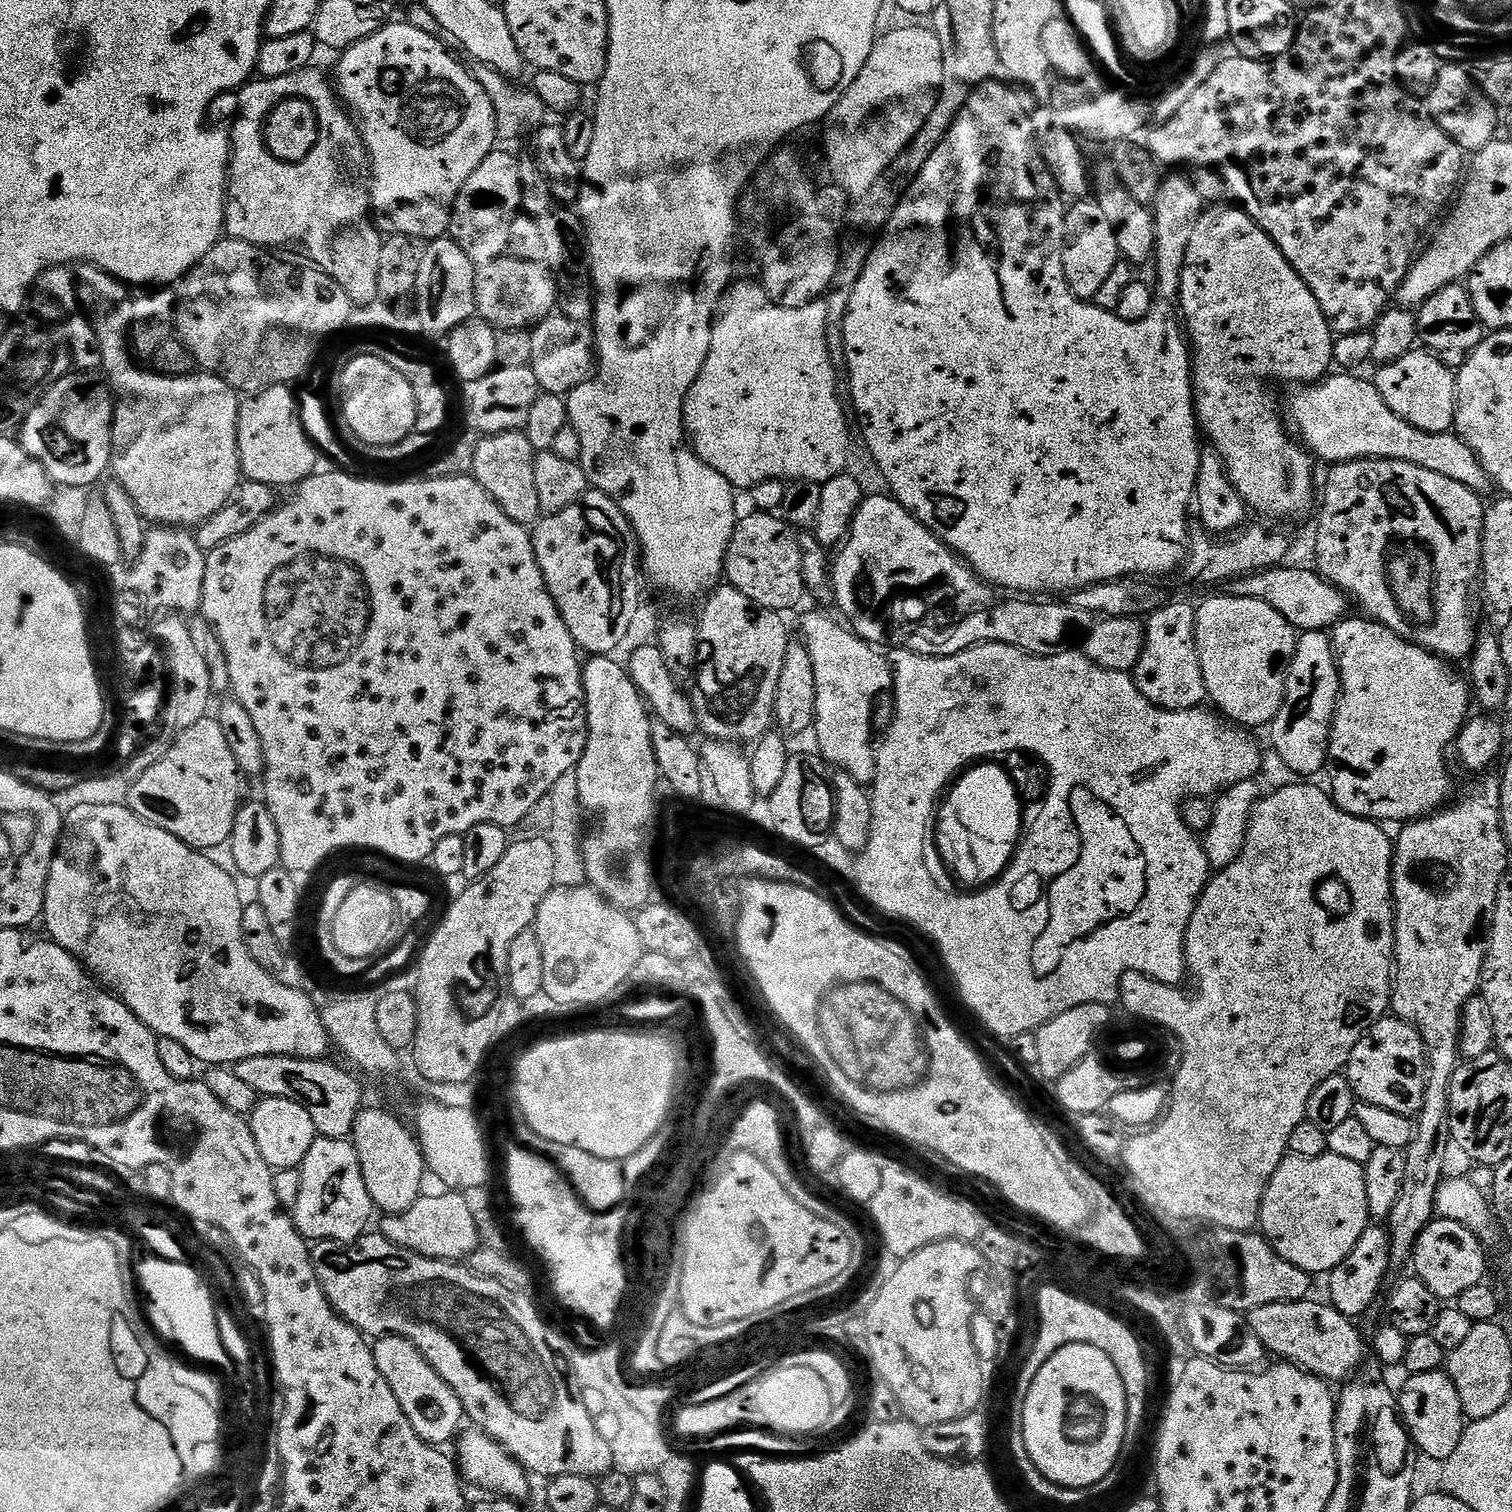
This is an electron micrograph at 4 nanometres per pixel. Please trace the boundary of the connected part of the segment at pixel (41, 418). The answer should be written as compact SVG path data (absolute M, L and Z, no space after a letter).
M63 383L54 385L48 390L24 419L18 429L18 442L36 461L48 471L48 477L53 485L62 487L82 487L91 489L92 483L103 472L109 471L112 462L112 414L114 397L107 383L101 384L72 384L64 388Z

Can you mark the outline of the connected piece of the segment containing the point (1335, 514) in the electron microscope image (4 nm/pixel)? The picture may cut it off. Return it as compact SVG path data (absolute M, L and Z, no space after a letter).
M1363 458L1356 460L1343 460L1340 464L1331 465L1327 469L1328 481L1324 484L1324 501L1320 504L1320 521L1316 524L1316 564L1320 576L1324 577L1329 583L1337 586L1341 591L1347 594L1353 601L1355 599L1360 603L1359 611L1363 613L1365 617L1379 620L1390 630L1394 630L1400 636L1406 638L1412 644L1422 646L1428 652L1434 652L1437 656L1443 656L1445 660L1449 662L1457 662L1463 658L1471 657L1472 648L1476 645L1477 629L1472 628L1472 583L1479 581L1482 576L1482 542L1484 541L1484 509L1486 507L1485 501L1480 501L1480 496L1475 492L1475 487L1472 484L1463 484L1458 482L1454 478L1446 478L1446 474L1438 474L1434 470L1426 470L1422 466L1417 464L1411 464L1405 460L1389 460L1387 458Z

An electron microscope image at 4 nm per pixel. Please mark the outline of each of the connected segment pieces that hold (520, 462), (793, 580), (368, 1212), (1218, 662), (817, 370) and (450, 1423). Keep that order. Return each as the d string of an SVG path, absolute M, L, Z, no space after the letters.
M523 431L497 432L485 435L478 442L478 450L474 450L474 466L471 475L475 476L477 482L496 499L498 506L502 506L502 510L506 510L506 514L510 514L510 518L514 518L514 522L532 526L542 515L542 509L538 502L538 482L534 482L534 470L537 463L538 453L532 449L530 438L526 438Z
M752 512L749 516L741 515L739 517L734 534L730 538L728 552L724 556L723 575L726 580L728 576L727 583L731 587L746 594L746 598L750 598L754 603L761 604L764 608L785 610L784 608L794 607L803 596L806 596L804 575L802 574L804 555L800 552L800 541L793 525L779 515L776 516L771 516L768 512Z
M320 1136L314 1142L314 1146L310 1146L306 1158L299 1165L299 1170L302 1190L290 1215L296 1223L296 1229L304 1235L305 1240L337 1240L345 1245L369 1231L368 1223L372 1220L374 1205L370 1198L370 1190L366 1190L362 1166L358 1162L358 1154L351 1139L335 1140Z
M1231 594L1210 597L1204 605L1196 608L1196 649L1202 662L1202 678L1206 682L1207 699L1213 700L1217 704L1215 707L1237 725L1271 725L1284 701L1284 677L1288 670L1288 661L1296 652L1297 639L1297 629L1292 627L1291 622L1274 606L1258 597Z
M744 280L733 283L725 292L722 311L717 315L712 326L710 338L710 354L690 390L684 403L684 431L690 441L690 447L697 456L702 458L718 474L722 474L732 483L733 489L752 488L763 480L772 480L775 476L784 476L785 481L809 480L810 482L826 483L830 478L841 475L848 464L848 420L844 417L844 408L836 397L836 376L838 369L832 365L828 353L828 340L824 337L824 323L828 317L828 305L823 299L817 298L809 304L799 306L777 306L764 293L759 283L751 284Z
M381 1336L372 1344L372 1353L374 1362L378 1362L378 1371L382 1373L382 1378L386 1378L386 1382L390 1382L390 1390L394 1390L398 1406L402 1406L402 1414L410 1418L414 1434L418 1434L418 1438L428 1444L437 1446L444 1446L447 1440L455 1441L461 1431L460 1423L466 1420L462 1402L446 1378L442 1378L442 1374L438 1374L438 1370L426 1362L415 1345L404 1336Z

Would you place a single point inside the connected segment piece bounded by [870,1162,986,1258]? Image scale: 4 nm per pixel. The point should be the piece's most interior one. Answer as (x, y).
(909, 1212)

